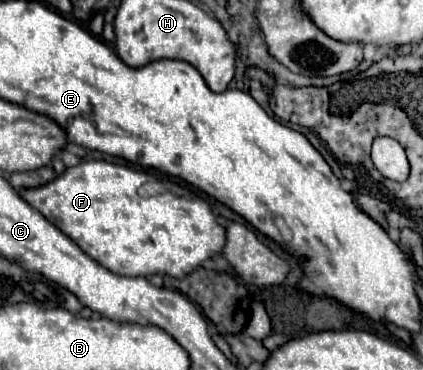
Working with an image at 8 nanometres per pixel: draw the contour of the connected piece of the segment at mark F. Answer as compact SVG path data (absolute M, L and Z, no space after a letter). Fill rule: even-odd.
M85 160L79 166L67 168L61 176L57 176L45 186L21 190L21 196L63 234L67 234L85 254L89 254L95 262L119 276L167 274L175 278L185 278L193 274L205 260L219 256L227 242L225 228L217 222L211 204L193 188L181 186L171 180L159 180L149 172L133 170L123 164L113 164L105 160ZM153 182L155 192L147 194L147 190L143 188Z

